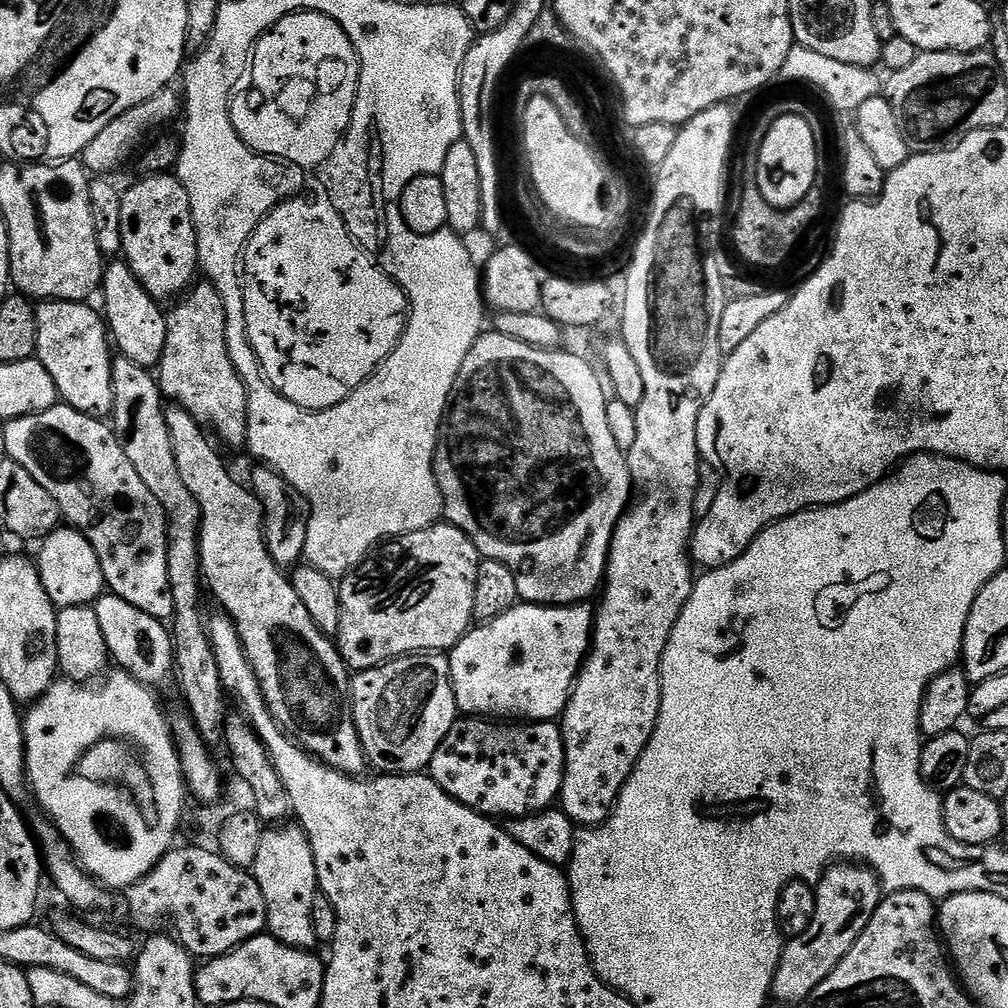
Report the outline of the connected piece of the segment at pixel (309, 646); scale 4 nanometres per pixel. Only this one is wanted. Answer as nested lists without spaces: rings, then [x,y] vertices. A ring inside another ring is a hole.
[[[179,406],[165,407],[164,417],[170,430],[170,446],[174,446],[174,462],[178,462],[178,474],[182,474],[186,490],[190,490],[200,508],[200,570],[203,583],[207,591],[209,588],[216,595],[217,602],[224,607],[221,609],[232,619],[244,647],[244,657],[260,683],[260,692],[270,714],[276,719],[280,731],[295,740],[311,756],[345,776],[359,777],[363,773],[360,771],[366,768],[366,761],[350,707],[350,669],[341,658],[339,647],[326,633],[318,630],[306,606],[302,606],[302,598],[298,598],[298,590],[294,590],[291,579],[270,558],[264,546],[262,516],[255,495],[228,473],[223,458],[216,453],[217,445],[209,439],[205,429],[185,408]]]

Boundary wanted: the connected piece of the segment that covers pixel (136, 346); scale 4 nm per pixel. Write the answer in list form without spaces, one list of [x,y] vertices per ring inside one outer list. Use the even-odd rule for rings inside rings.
[[[120,258],[113,259],[105,267],[104,279],[100,281],[99,291],[104,292],[102,315],[106,321],[106,327],[115,351],[138,366],[149,370],[155,369],[162,358],[162,350],[166,350],[166,322],[168,318],[165,309],[160,309],[163,307],[144,289],[142,282],[138,282],[134,270],[130,270],[130,266]]]

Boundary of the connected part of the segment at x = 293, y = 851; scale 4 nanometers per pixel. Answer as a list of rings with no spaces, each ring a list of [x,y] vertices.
[[[291,823],[272,826],[264,831],[258,846],[258,858],[254,858],[250,871],[258,886],[262,886],[262,898],[266,898],[267,931],[288,948],[312,950],[318,944],[312,917],[314,898],[320,887],[318,870],[314,866],[314,850],[310,850],[303,828],[299,823]]]

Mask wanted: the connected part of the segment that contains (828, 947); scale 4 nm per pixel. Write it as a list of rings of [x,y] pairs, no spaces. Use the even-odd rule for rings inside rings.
[[[833,862],[828,865],[816,889],[814,922],[802,934],[791,937],[783,945],[780,965],[772,979],[771,995],[784,1004],[803,1005],[808,995],[846,958],[848,951],[858,942],[862,930],[874,918],[882,899],[882,885],[875,872],[860,862]]]

